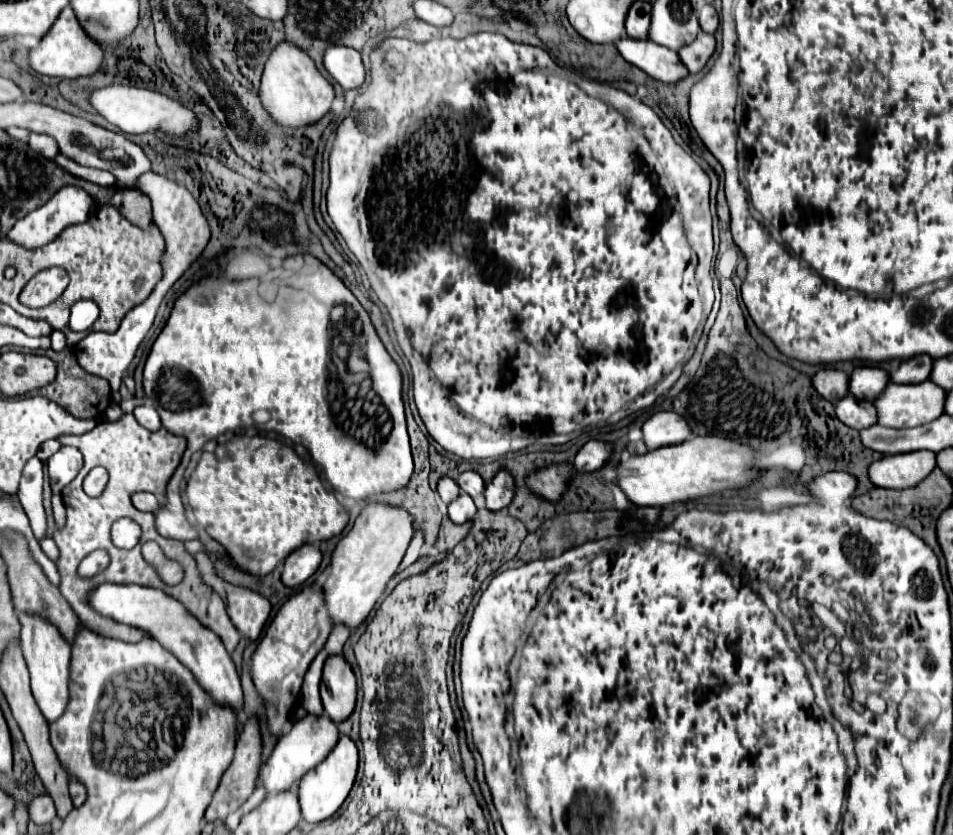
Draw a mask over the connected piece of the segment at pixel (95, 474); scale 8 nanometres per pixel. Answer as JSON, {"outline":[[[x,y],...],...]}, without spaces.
{"outline":[[[96,467],[96,469],[92,469],[92,471],[86,475],[86,479],[84,479],[84,491],[86,491],[88,495],[96,497],[96,495],[100,495],[100,493],[104,491],[106,481],[108,481],[108,471],[104,471],[102,467]]]}

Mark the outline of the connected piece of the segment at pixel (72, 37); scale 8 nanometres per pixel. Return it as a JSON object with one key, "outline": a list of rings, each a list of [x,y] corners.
{"outline":[[[66,7],[58,15],[58,19],[50,27],[50,31],[40,39],[38,47],[28,51],[28,65],[38,75],[74,79],[74,77],[96,73],[98,65],[102,63],[102,55],[104,55],[104,51],[100,49],[100,45],[90,41],[90,37],[84,33],[84,29],[80,29],[74,11],[70,7]]]}

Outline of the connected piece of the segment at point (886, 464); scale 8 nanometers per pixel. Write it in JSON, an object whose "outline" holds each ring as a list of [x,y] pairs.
{"outline":[[[912,451],[900,455],[886,455],[874,461],[868,469],[868,479],[876,487],[904,489],[920,483],[936,467],[932,451]]]}

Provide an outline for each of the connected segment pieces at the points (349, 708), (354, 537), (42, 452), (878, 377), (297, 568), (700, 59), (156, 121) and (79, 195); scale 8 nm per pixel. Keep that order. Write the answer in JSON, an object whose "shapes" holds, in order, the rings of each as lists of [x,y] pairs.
{"shapes":[[[[332,657],[324,665],[322,683],[320,683],[320,697],[326,715],[340,723],[350,717],[356,703],[356,677],[344,657]]],[[[366,503],[350,533],[338,541],[328,565],[328,577],[322,585],[322,595],[332,625],[342,623],[354,631],[366,621],[376,599],[382,595],[386,583],[400,565],[412,539],[412,531],[412,517],[404,509]]],[[[52,439],[52,441],[46,441],[40,449],[38,449],[38,453],[36,453],[36,457],[40,457],[40,461],[46,461],[50,455],[54,455],[56,451],[60,449],[60,443],[56,441],[56,439]]],[[[856,367],[848,379],[848,391],[864,401],[874,401],[890,381],[888,373],[878,367]]],[[[304,545],[292,551],[284,561],[282,583],[286,587],[298,587],[308,581],[322,563],[322,553],[314,545]]],[[[700,31],[692,43],[678,49],[678,57],[690,73],[698,73],[708,63],[710,55],[714,53],[714,45],[716,45],[714,35]]],[[[110,85],[110,87],[92,91],[88,95],[88,103],[100,117],[104,117],[108,123],[118,127],[126,135],[140,135],[140,133],[148,133],[148,131],[156,131],[156,129],[162,129],[164,133],[170,133],[170,135],[184,135],[184,133],[196,129],[196,119],[190,109],[186,109],[180,103],[172,101],[170,97],[150,91],[150,89]]],[[[66,187],[60,189],[56,193],[56,197],[52,197],[46,205],[34,209],[32,213],[28,213],[24,219],[20,219],[12,231],[8,231],[8,238],[18,245],[22,245],[26,249],[36,249],[40,245],[50,243],[64,227],[74,225],[74,223],[84,223],[92,213],[92,197],[78,187]]]]}

